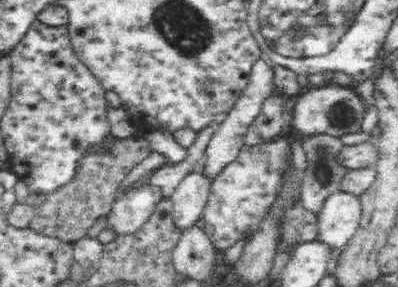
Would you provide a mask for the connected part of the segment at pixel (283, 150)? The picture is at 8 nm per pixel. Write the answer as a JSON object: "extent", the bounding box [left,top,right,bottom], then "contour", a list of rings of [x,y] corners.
{"extent":[203,134,292,255],"contour":[[[286,134],[269,143],[254,146],[244,144],[234,161],[224,165],[224,169],[212,179],[210,194],[203,209],[203,231],[220,255],[241,238],[250,238],[258,229],[261,217],[272,207],[272,201],[276,201],[282,173],[288,167],[288,158],[292,158],[292,152]]]}

